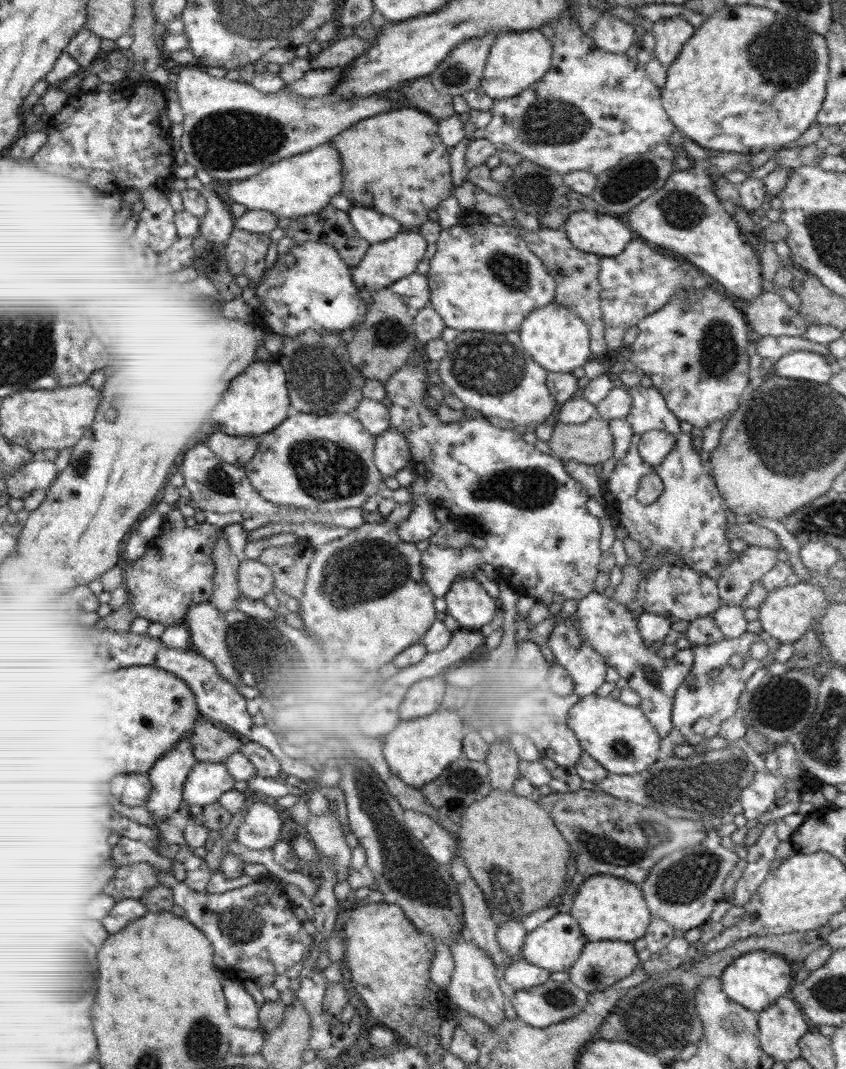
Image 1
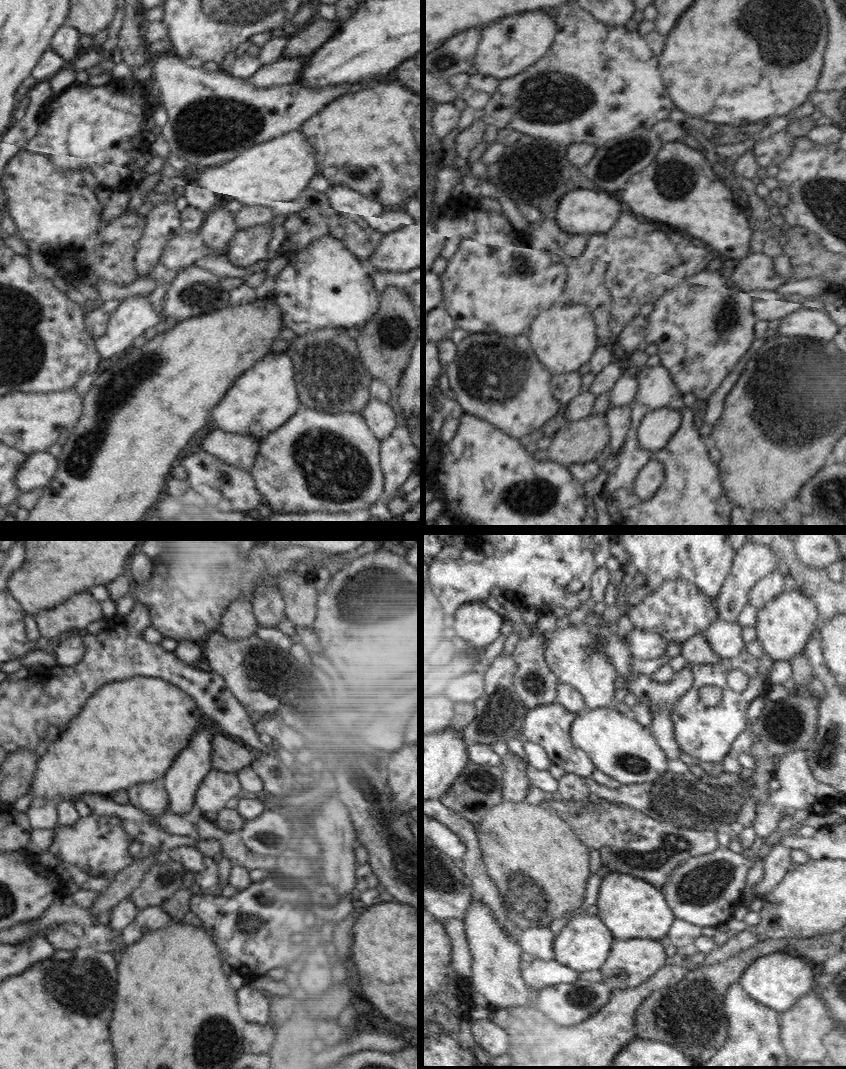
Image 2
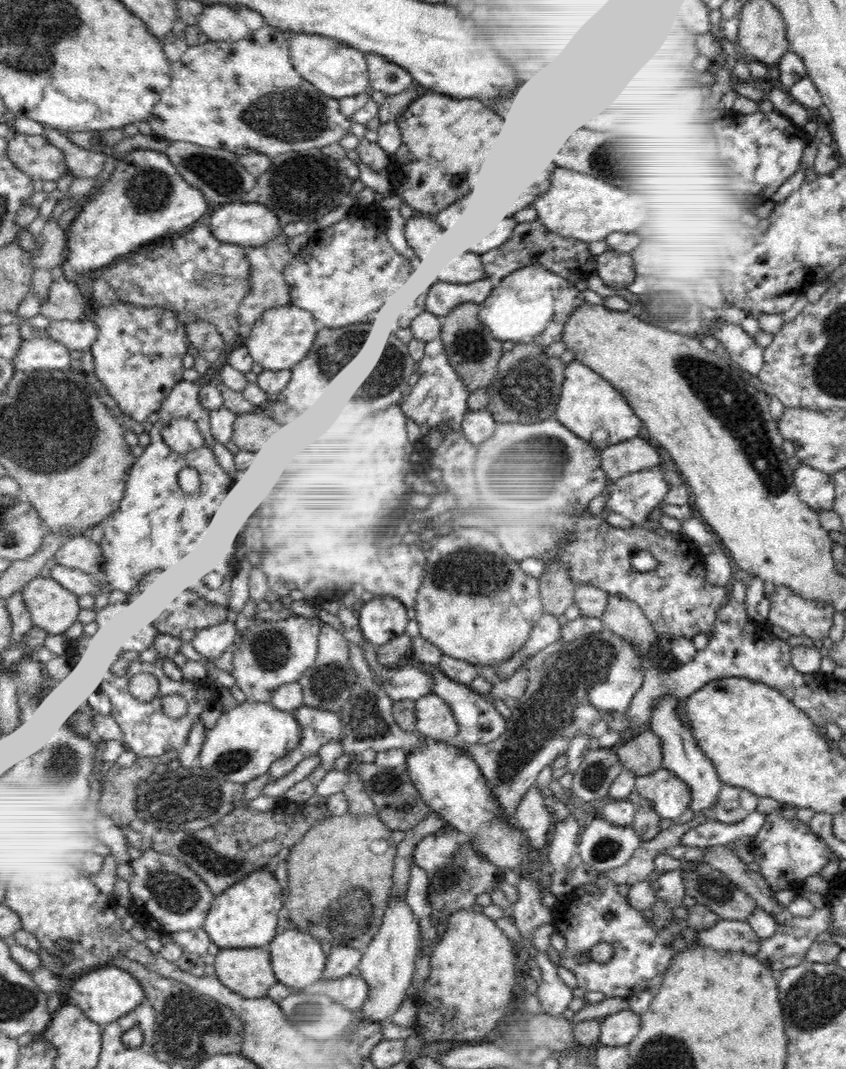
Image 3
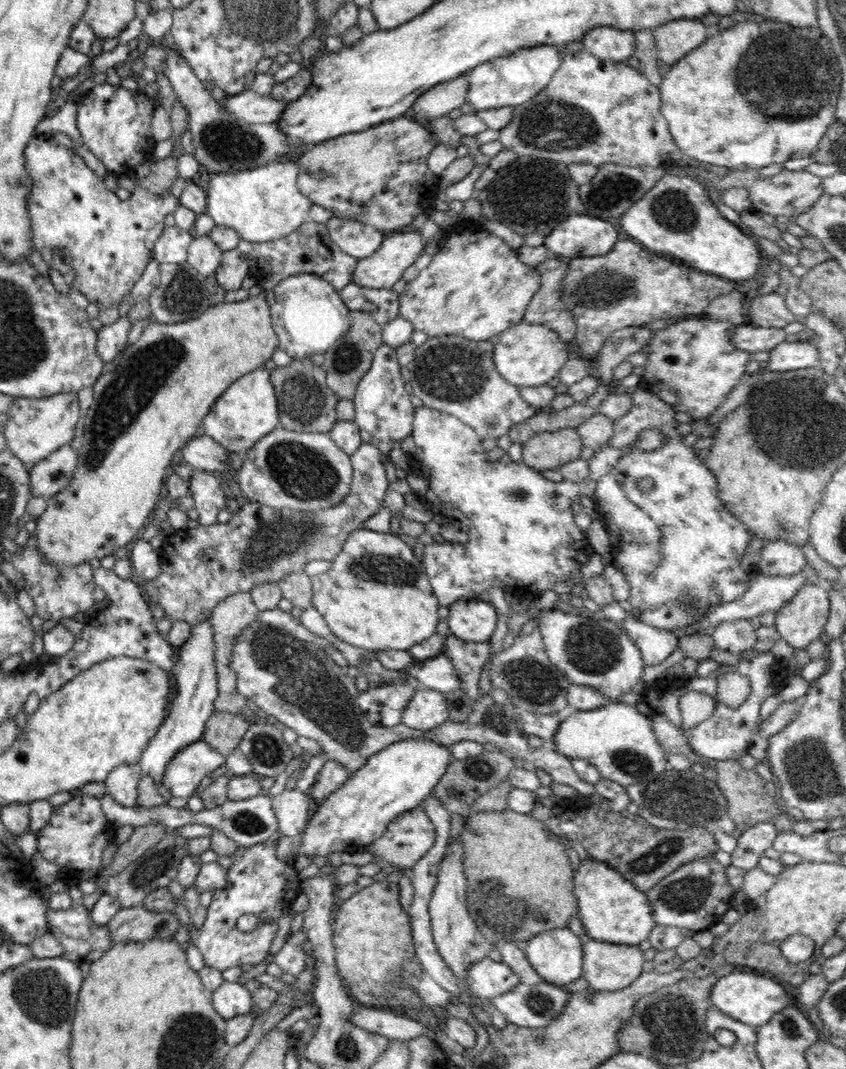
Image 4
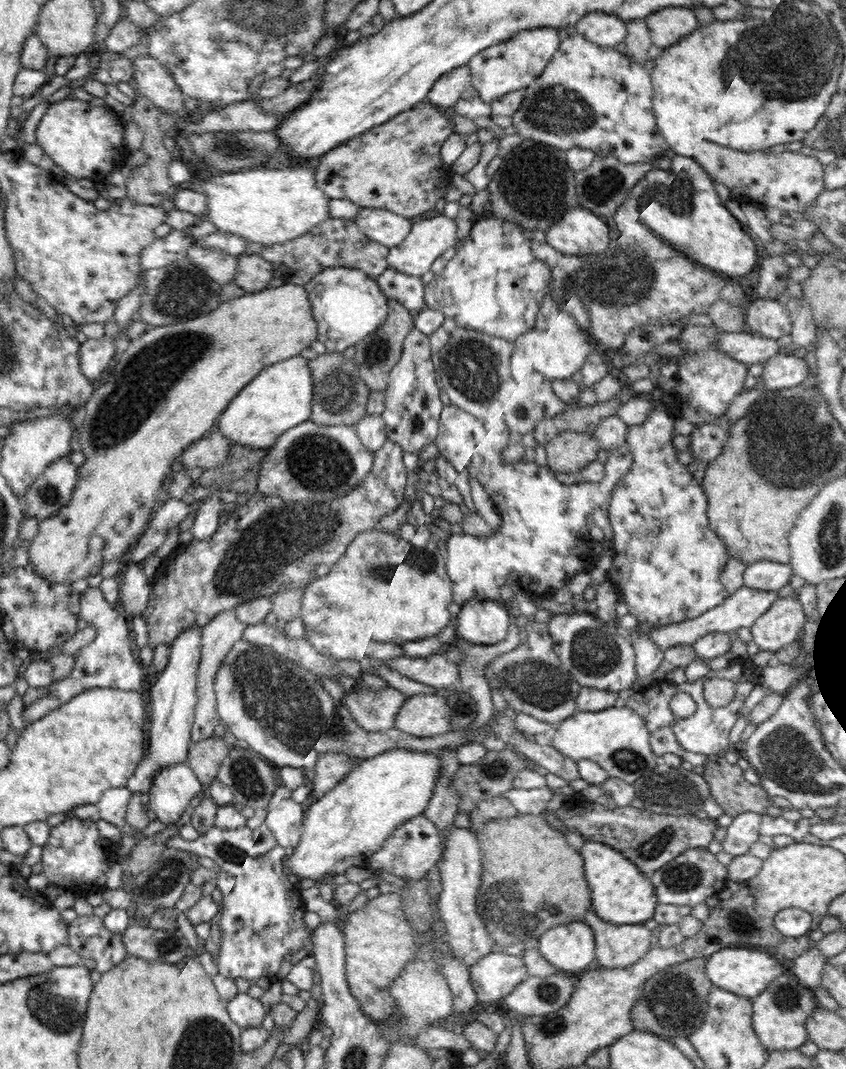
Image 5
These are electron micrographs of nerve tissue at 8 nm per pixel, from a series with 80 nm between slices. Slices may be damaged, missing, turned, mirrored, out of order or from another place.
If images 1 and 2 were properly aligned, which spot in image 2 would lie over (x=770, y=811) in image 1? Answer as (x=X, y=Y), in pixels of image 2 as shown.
(x=782, y=823)

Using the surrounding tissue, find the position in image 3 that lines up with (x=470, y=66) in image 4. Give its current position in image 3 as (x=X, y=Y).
(x=371, y=54)

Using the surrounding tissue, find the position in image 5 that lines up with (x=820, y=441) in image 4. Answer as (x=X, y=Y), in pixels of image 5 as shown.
(x=812, y=462)

